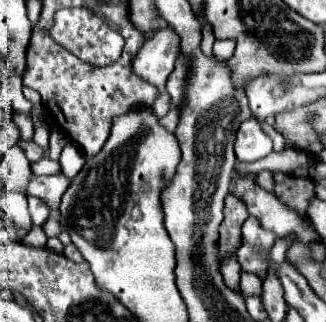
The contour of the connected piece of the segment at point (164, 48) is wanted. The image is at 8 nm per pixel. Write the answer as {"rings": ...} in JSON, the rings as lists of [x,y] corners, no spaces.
{"rings":[[[166,26],[138,50],[136,58],[132,60],[132,72],[154,86],[164,86],[174,70],[178,46],[180,40],[176,32]]]}

